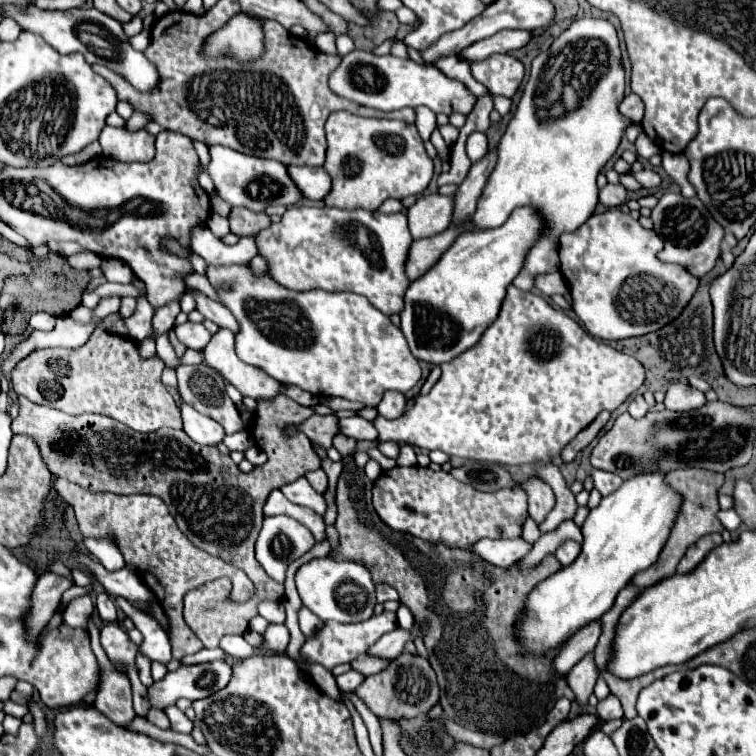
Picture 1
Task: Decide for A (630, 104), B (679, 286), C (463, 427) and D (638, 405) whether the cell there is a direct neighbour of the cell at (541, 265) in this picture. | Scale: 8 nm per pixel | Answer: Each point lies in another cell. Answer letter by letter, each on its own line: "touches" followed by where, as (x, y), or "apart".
A: touches (623, 114)
B: touches (568, 232)
C: touches (520, 289)
D: apart

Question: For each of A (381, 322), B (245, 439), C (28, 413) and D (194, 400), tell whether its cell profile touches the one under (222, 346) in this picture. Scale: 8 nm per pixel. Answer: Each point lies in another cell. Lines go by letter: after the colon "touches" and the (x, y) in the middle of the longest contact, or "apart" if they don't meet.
A: touches (252, 365)
B: apart
C: touches (268, 400)
D: touches (215, 370)

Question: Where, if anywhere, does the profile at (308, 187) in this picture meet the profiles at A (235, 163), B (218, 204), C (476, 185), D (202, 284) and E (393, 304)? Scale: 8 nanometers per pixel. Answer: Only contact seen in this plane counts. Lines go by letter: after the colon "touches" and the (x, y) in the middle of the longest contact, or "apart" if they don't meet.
A: touches (295, 184)
B: apart
C: apart
D: apart
E: touches (313, 202)

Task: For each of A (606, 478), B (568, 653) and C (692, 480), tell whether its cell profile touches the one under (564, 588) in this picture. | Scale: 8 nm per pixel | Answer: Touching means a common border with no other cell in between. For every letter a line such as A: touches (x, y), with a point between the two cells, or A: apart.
A: touches (615, 488)
B: touches (581, 628)
C: touches (671, 530)

